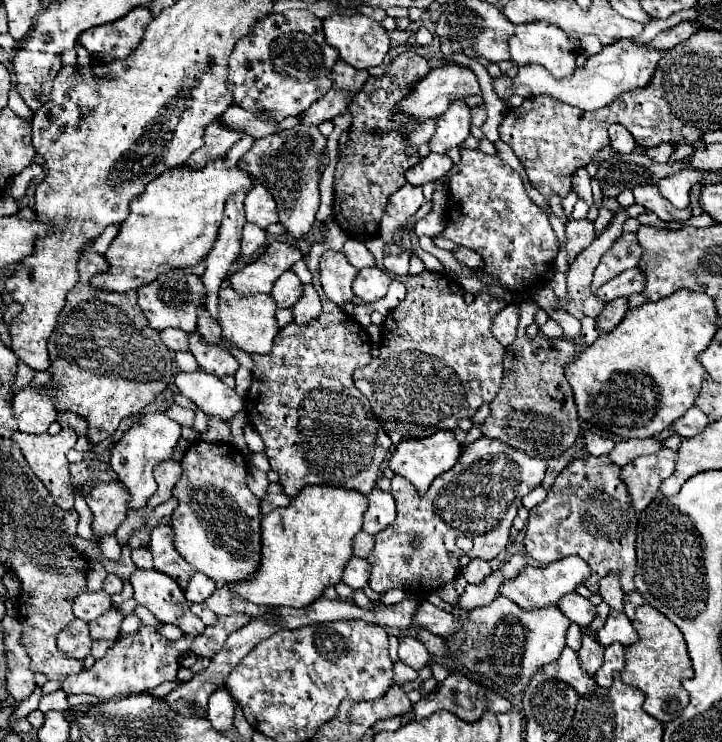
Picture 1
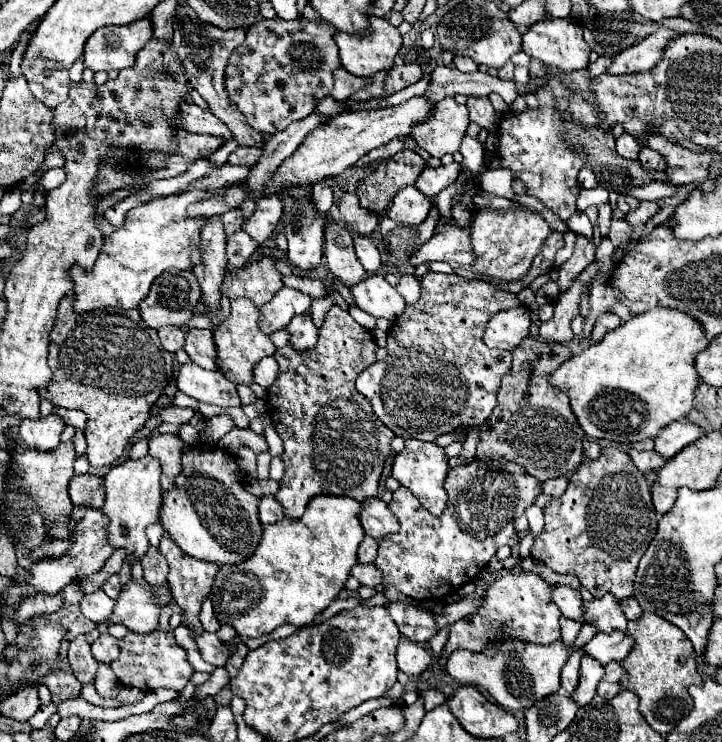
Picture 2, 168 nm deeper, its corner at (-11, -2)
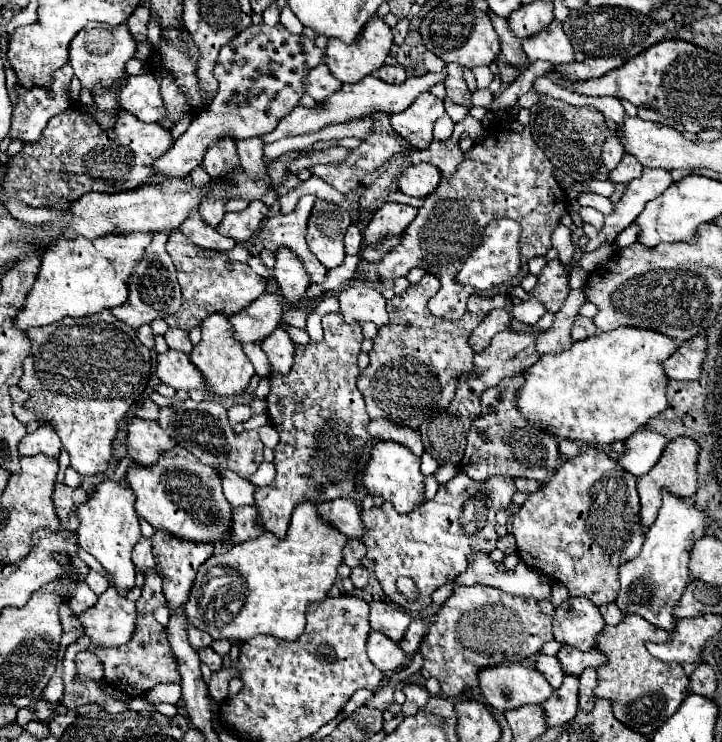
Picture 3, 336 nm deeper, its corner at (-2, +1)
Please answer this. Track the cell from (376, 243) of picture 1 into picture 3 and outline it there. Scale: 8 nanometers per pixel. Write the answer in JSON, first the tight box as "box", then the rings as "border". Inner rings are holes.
{"box":[358,275,506,429],"border":[[[424,275],[418,285],[410,285],[402,295],[392,297],[386,303],[390,321],[374,339],[374,347],[368,353],[370,365],[360,371],[358,389],[364,395],[366,411],[372,419],[388,419],[398,425],[418,429],[430,413],[450,405],[456,393],[456,375],[472,371],[474,351],[468,345],[468,337],[474,327],[498,307],[506,307],[506,295],[472,295],[462,319],[446,321],[428,311],[428,299],[436,295],[440,281],[434,275]]]}

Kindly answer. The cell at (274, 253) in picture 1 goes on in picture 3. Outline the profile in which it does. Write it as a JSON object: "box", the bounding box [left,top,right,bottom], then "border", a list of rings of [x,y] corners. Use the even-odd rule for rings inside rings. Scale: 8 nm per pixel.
{"box":[164,229,266,331],"border":[[[178,229],[170,233],[166,249],[176,265],[178,283],[182,289],[180,309],[174,315],[164,317],[164,321],[170,327],[190,331],[190,329],[198,327],[200,321],[204,321],[212,313],[224,313],[230,317],[230,315],[238,313],[240,309],[244,309],[246,305],[250,305],[252,301],[256,301],[266,291],[266,279],[256,275],[250,265],[228,261],[228,257],[222,255],[220,251],[198,249]]]}

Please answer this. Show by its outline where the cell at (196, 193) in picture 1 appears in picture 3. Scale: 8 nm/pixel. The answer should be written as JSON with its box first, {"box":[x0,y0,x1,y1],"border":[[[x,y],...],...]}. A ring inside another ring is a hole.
{"box":[14,233,152,331],"border":[[[152,233],[106,235],[98,239],[60,239],[42,255],[34,287],[28,291],[22,309],[14,317],[14,325],[26,331],[30,327],[50,325],[64,317],[94,315],[102,309],[122,305],[128,297],[126,281],[132,275],[136,261],[142,259],[150,241]]]}

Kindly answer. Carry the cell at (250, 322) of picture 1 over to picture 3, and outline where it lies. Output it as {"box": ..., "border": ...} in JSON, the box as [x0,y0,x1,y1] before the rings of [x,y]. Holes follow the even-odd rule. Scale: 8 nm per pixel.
{"box":[190,313,254,397],"border":[[[214,313],[214,315],[210,315],[210,317],[206,317],[202,321],[202,341],[190,353],[190,363],[200,373],[204,373],[206,385],[210,385],[210,393],[220,395],[220,397],[240,395],[248,387],[248,383],[250,383],[250,379],[254,375],[252,363],[244,355],[242,345],[232,337],[230,321],[222,313]]]}

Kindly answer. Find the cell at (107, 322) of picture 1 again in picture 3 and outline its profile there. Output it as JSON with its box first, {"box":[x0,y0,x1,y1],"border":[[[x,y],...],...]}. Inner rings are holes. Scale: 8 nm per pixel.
{"box":[20,309,150,477],"border":[[[108,309],[98,315],[78,319],[66,317],[52,325],[32,327],[26,335],[32,341],[32,349],[22,363],[24,375],[20,379],[20,389],[30,395],[24,407],[34,411],[42,423],[56,431],[70,455],[70,467],[74,471],[82,477],[104,473],[112,457],[112,441],[118,431],[118,423],[146,389],[150,377],[150,351],[136,339],[134,329],[122,321],[116,321]]]}

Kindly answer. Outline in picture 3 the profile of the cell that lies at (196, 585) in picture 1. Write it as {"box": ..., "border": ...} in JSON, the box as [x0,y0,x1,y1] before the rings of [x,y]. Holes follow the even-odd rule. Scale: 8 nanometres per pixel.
{"box":[188,625,212,651],"border":[[[188,625],[188,637],[190,637],[190,645],[194,647],[194,651],[200,651],[200,649],[212,645],[210,635],[200,631],[200,629],[196,629],[196,627],[192,627],[192,625]]]}

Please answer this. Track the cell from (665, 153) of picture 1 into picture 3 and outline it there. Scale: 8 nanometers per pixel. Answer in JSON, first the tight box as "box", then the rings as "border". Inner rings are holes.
{"box":[608,155,642,185],"border":[[[624,155],[620,165],[608,173],[608,181],[610,183],[622,183],[622,185],[628,185],[632,179],[640,177],[642,175],[642,165],[636,161],[636,157],[632,155]]]}

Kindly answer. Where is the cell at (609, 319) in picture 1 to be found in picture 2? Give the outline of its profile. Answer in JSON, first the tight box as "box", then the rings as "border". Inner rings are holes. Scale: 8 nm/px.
{"box":[591,312,621,342],"border":[[[607,312],[607,314],[599,316],[599,320],[595,322],[595,328],[593,328],[591,336],[593,336],[593,340],[599,342],[607,332],[611,332],[611,330],[615,330],[619,326],[621,326],[621,318],[617,314],[613,314],[613,312]]]}

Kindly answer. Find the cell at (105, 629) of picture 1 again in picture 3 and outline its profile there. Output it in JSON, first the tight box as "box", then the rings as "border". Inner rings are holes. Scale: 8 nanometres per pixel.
{"box":[76,651,104,681],"border":[[[82,651],[76,655],[76,669],[78,675],[82,679],[90,679],[90,681],[100,681],[104,677],[102,673],[102,665],[98,663],[98,657],[90,651]]]}

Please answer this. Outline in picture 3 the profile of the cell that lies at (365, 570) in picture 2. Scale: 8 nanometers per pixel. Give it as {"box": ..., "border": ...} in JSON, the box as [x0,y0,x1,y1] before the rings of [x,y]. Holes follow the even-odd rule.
{"box":[350,565,370,589],"border":[[[358,565],[358,567],[354,567],[354,569],[352,569],[352,575],[350,575],[350,579],[352,579],[354,587],[362,589],[362,587],[366,587],[366,585],[368,585],[370,573],[368,573],[368,569],[362,569],[362,565]]]}

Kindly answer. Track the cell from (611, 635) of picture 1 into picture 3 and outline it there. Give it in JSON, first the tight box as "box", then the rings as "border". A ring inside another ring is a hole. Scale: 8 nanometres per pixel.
{"box":[558,647,606,675],"border":[[[562,647],[558,651],[558,661],[562,665],[562,671],[566,675],[580,675],[586,667],[600,667],[606,663],[606,657],[602,657],[602,653],[598,649],[590,649],[590,651],[578,651],[572,647]]]}

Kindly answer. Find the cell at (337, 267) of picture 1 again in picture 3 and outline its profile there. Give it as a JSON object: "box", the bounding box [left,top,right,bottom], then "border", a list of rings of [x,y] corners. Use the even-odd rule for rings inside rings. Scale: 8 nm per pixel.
{"box":[306,199,352,269],"border":[[[316,199],[308,219],[306,243],[310,251],[318,257],[318,261],[326,265],[326,269],[334,269],[342,265],[346,257],[342,237],[350,225],[352,219],[348,209],[330,201]]]}

